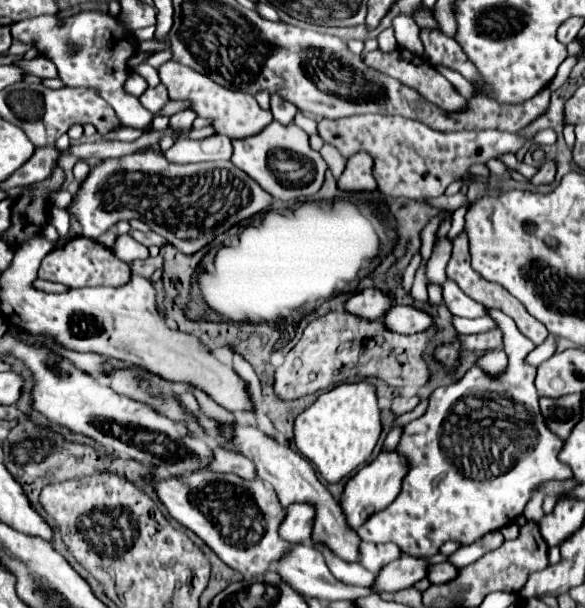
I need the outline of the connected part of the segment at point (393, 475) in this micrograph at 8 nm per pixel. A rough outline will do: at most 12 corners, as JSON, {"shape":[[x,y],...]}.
{"shape":[[396,452],[354,474],[342,494],[346,524],[358,530],[400,492],[408,472]]}

